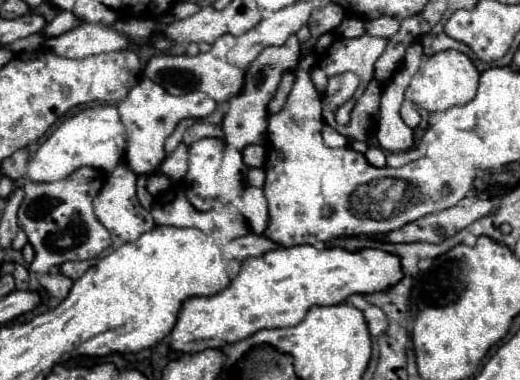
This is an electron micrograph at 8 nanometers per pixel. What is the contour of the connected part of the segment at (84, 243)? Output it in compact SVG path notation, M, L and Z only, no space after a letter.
M80 168L58 182L26 182L26 196L18 210L18 222L36 250L36 258L30 264L34 274L54 272L68 260L96 258L110 246L110 232L98 222L92 210L92 200L104 186L104 180L106 174L102 170Z

